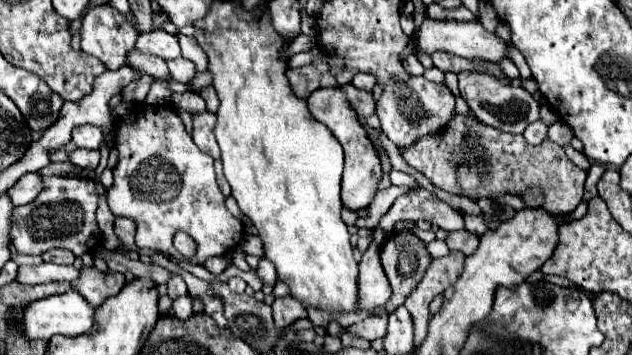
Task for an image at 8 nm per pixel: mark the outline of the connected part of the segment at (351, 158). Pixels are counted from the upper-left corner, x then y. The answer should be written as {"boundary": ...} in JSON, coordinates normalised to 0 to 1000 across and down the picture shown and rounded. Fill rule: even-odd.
{"boundary":[[[506,245],[503,256],[497,256],[491,268],[491,279],[484,290],[487,290],[494,330],[500,341],[513,346],[525,369],[525,380],[538,397],[538,408],[544,414],[544,442],[547,442],[544,493],[541,493],[541,572],[544,572],[544,583],[554,594],[579,589],[592,561],[592,544],[595,544],[601,499],[604,499],[604,476],[601,476],[601,448],[576,369],[576,358],[563,335],[557,301],[547,290],[547,273],[541,268],[538,245],[532,245],[532,251]]]}

